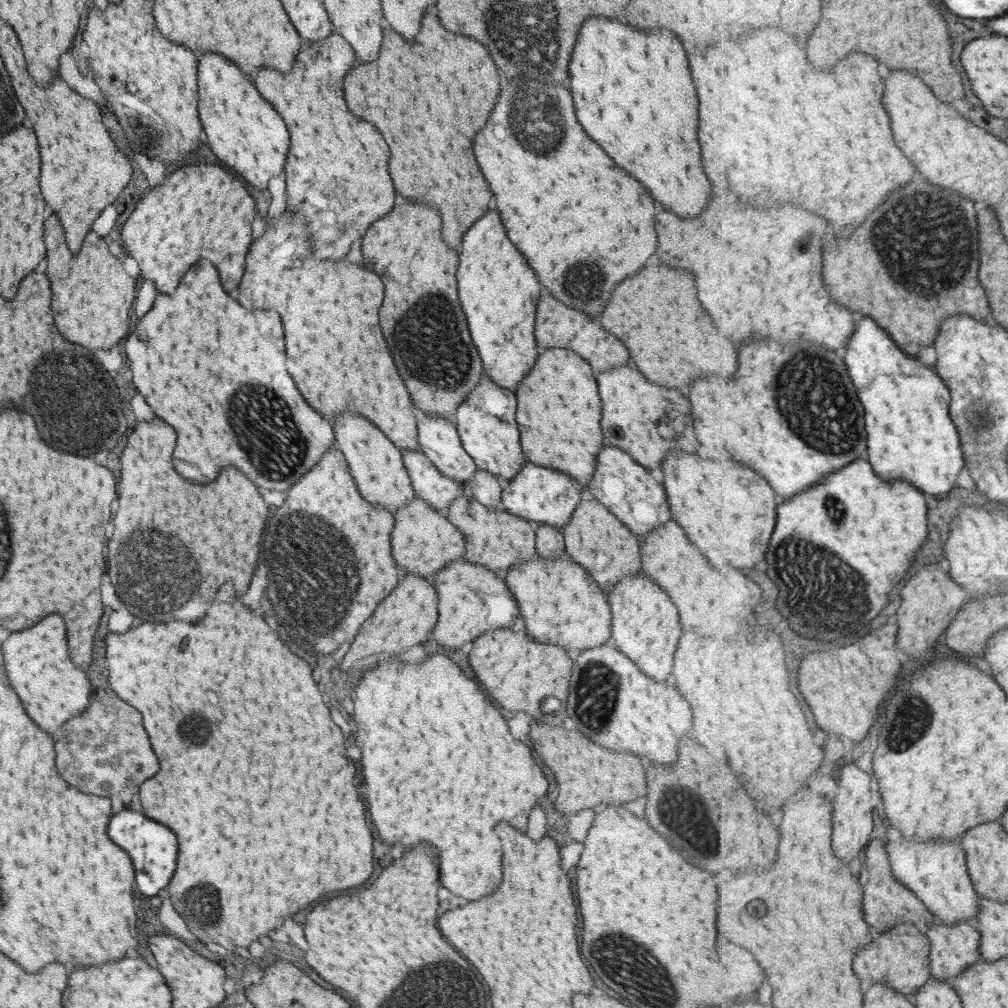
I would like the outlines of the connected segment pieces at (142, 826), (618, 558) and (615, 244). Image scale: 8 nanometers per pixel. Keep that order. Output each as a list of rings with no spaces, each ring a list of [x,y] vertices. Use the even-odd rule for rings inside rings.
[[[123,809],[114,815],[108,824],[108,836],[118,844],[122,850],[126,850],[134,862],[136,882],[138,890],[144,894],[144,898],[158,895],[162,888],[168,886],[174,870],[176,870],[176,856],[178,856],[178,842],[170,828],[148,820],[144,816],[143,809]]]
[[[590,501],[580,502],[561,532],[565,540],[566,555],[586,568],[602,590],[612,590],[614,584],[622,580],[622,576],[640,572],[641,552],[638,550],[636,536],[604,505],[592,504]]]
[[[512,80],[506,82],[508,86],[502,90],[498,104],[494,106],[488,124],[484,130],[480,130],[476,134],[476,142],[474,142],[474,154],[478,160],[478,166],[484,174],[484,178],[488,180],[496,202],[498,202],[498,212],[502,216],[502,224],[506,226],[506,234],[510,236],[512,244],[516,244],[516,248],[526,256],[530,268],[536,272],[540,284],[552,292],[554,298],[562,300],[562,304],[566,304],[568,308],[574,310],[582,310],[586,314],[592,314],[594,318],[600,318],[602,310],[606,308],[612,290],[616,288],[618,282],[622,282],[624,278],[636,274],[638,270],[644,268],[646,260],[656,252],[656,230],[654,230],[654,216],[656,216],[656,208],[654,208],[654,200],[648,196],[648,192],[640,186],[638,180],[630,178],[622,168],[616,168],[612,164],[612,160],[604,154],[604,150],[582,130],[582,126],[578,124],[576,116],[574,116],[574,108],[572,108],[572,96],[564,86],[550,86],[546,82],[540,80]]]

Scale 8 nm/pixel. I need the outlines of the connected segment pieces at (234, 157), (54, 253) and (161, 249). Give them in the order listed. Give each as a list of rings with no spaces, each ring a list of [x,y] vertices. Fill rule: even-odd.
[[[204,54],[198,64],[198,112],[208,134],[210,150],[236,170],[256,190],[266,190],[268,180],[284,170],[290,138],[278,112],[258,94],[250,80],[230,60]]]
[[[58,216],[46,220],[48,280],[52,284],[52,314],[58,332],[72,344],[88,350],[108,350],[128,336],[128,310],[136,296],[136,280],[124,272],[122,262],[110,254],[108,246],[96,232],[90,232],[82,244],[82,254],[72,256],[64,242]]]
[[[198,162],[204,168],[180,168],[164,184],[150,190],[136,206],[128,222],[122,226],[122,242],[126,252],[138,262],[142,278],[152,280],[162,294],[170,294],[180,284],[180,278],[194,266],[200,258],[210,260],[220,274],[226,292],[238,288],[244,276],[246,252],[252,244],[252,222],[254,222],[254,200],[248,190],[228,172],[216,168],[208,162]]]

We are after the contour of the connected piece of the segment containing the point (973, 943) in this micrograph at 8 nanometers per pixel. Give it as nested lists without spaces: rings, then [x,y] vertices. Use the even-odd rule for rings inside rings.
[[[936,918],[930,928],[931,968],[938,980],[955,980],[983,959],[983,934],[970,921],[963,920],[950,928],[943,920]]]

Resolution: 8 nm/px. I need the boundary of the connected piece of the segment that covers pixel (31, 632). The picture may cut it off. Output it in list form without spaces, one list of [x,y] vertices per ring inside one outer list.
[[[50,614],[36,626],[12,634],[4,644],[4,664],[8,680],[22,700],[26,714],[48,734],[58,732],[58,728],[80,716],[91,703],[93,688],[80,668],[70,660],[66,646],[64,620],[58,614]]]

